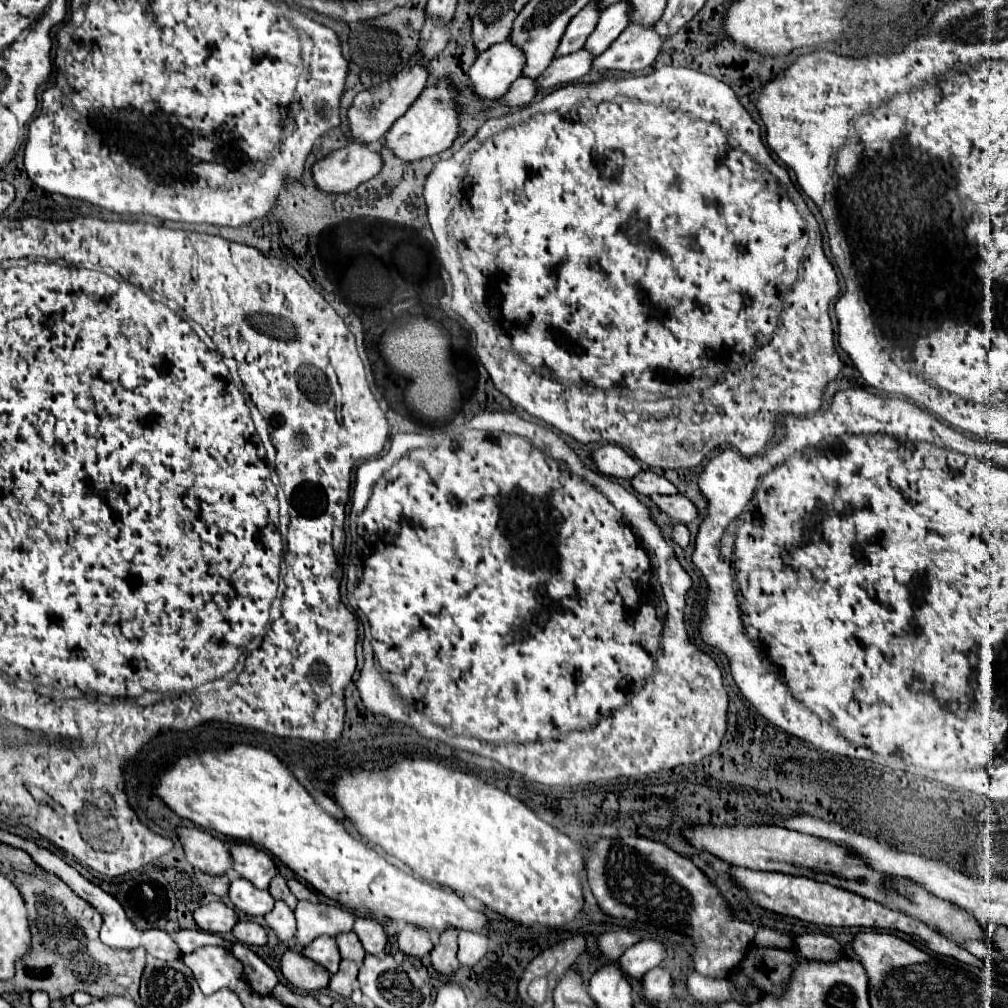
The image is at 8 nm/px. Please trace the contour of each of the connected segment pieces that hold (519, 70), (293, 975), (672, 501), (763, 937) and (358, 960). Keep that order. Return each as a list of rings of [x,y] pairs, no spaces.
[[[511,40],[493,44],[479,54],[469,70],[473,90],[485,98],[501,98],[503,92],[523,74],[523,52]]]
[[[287,950],[281,958],[281,972],[289,984],[305,992],[323,990],[329,986],[329,972],[323,966],[291,950]]]
[[[653,494],[651,500],[663,510],[667,512],[673,520],[677,522],[683,522],[683,524],[689,524],[693,522],[699,512],[697,512],[697,506],[683,494],[673,494],[673,496],[661,496],[661,494]]]
[[[759,926],[757,928],[757,934],[755,934],[755,944],[761,944],[761,946],[785,946],[785,948],[791,948],[795,942],[793,942],[793,936],[789,936],[787,932],[781,932],[781,930],[775,930],[775,928],[767,928],[767,926]]]
[[[347,932],[347,934],[339,934],[337,938],[337,946],[339,946],[339,954],[343,960],[353,960],[357,966],[363,964],[365,958],[365,950],[357,938],[355,932]]]

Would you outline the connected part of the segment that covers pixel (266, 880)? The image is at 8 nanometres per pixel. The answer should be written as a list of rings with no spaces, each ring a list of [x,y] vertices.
[[[231,844],[231,856],[235,860],[235,872],[253,882],[257,888],[267,890],[277,876],[277,866],[263,850],[253,844]]]

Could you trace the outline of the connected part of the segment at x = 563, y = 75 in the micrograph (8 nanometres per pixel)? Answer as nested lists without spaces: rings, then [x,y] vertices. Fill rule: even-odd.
[[[585,48],[581,52],[573,52],[571,56],[555,58],[551,62],[551,66],[539,76],[539,86],[557,88],[557,86],[575,82],[591,72],[593,60],[595,60],[595,56],[591,56],[591,52],[587,52]]]

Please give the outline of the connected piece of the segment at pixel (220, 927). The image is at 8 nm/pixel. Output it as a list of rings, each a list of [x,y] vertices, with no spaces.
[[[211,902],[207,906],[197,908],[193,918],[201,930],[213,932],[213,934],[227,934],[237,922],[235,910],[223,902]]]

